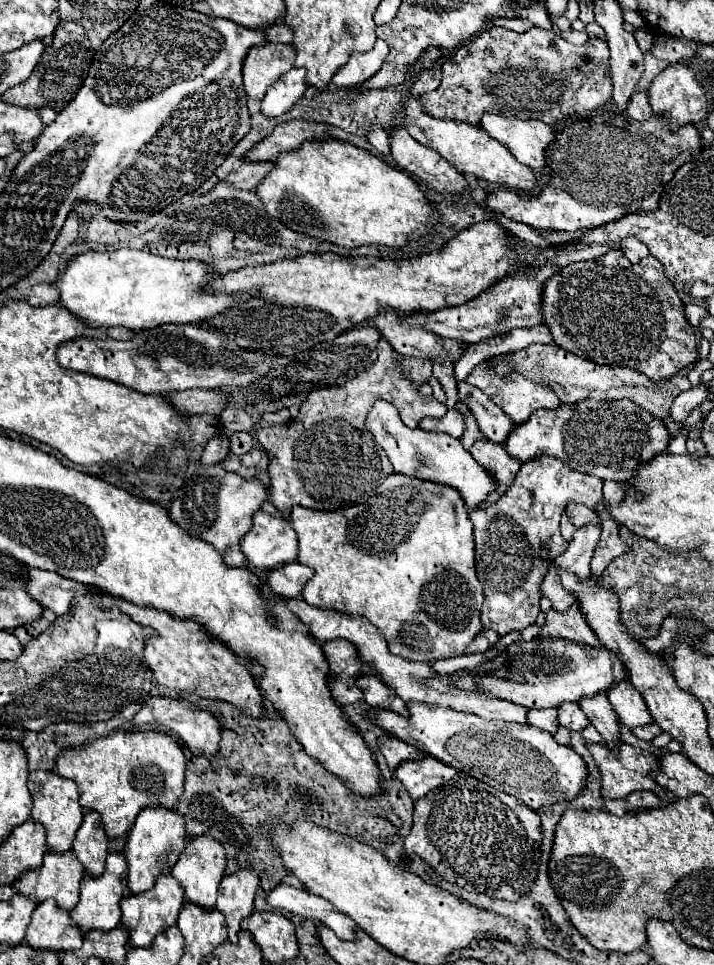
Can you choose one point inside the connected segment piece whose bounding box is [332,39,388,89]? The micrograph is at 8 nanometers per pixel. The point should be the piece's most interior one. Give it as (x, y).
(361, 66)

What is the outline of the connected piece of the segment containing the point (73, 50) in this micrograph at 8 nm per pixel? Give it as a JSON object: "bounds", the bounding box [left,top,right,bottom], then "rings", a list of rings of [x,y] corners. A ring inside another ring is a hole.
{"bounds":[2,23,94,113],"rings":[[[60,23],[54,31],[52,45],[48,45],[44,49],[42,59],[40,59],[38,67],[34,69],[34,73],[24,83],[8,89],[2,95],[2,101],[24,107],[24,109],[42,109],[48,105],[50,109],[60,113],[76,97],[78,89],[82,87],[82,81],[86,79],[92,57],[94,57],[94,51],[90,47],[90,41],[88,41],[82,25]]]}

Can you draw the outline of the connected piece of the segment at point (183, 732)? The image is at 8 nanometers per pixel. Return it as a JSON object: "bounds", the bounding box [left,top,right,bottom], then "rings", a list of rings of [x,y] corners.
{"bounds":[132,697,220,757],"rings":[[[152,697],[150,701],[142,703],[140,711],[134,715],[132,719],[134,725],[142,725],[142,723],[156,723],[166,727],[168,731],[176,733],[184,745],[188,745],[188,749],[192,751],[192,755],[204,755],[210,757],[218,751],[218,743],[220,743],[220,723],[216,721],[214,715],[210,715],[208,711],[202,711],[194,705],[186,705],[178,699],[168,699],[168,697]]]}

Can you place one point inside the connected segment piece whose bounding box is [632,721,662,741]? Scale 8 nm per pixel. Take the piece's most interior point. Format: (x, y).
(650, 731)

